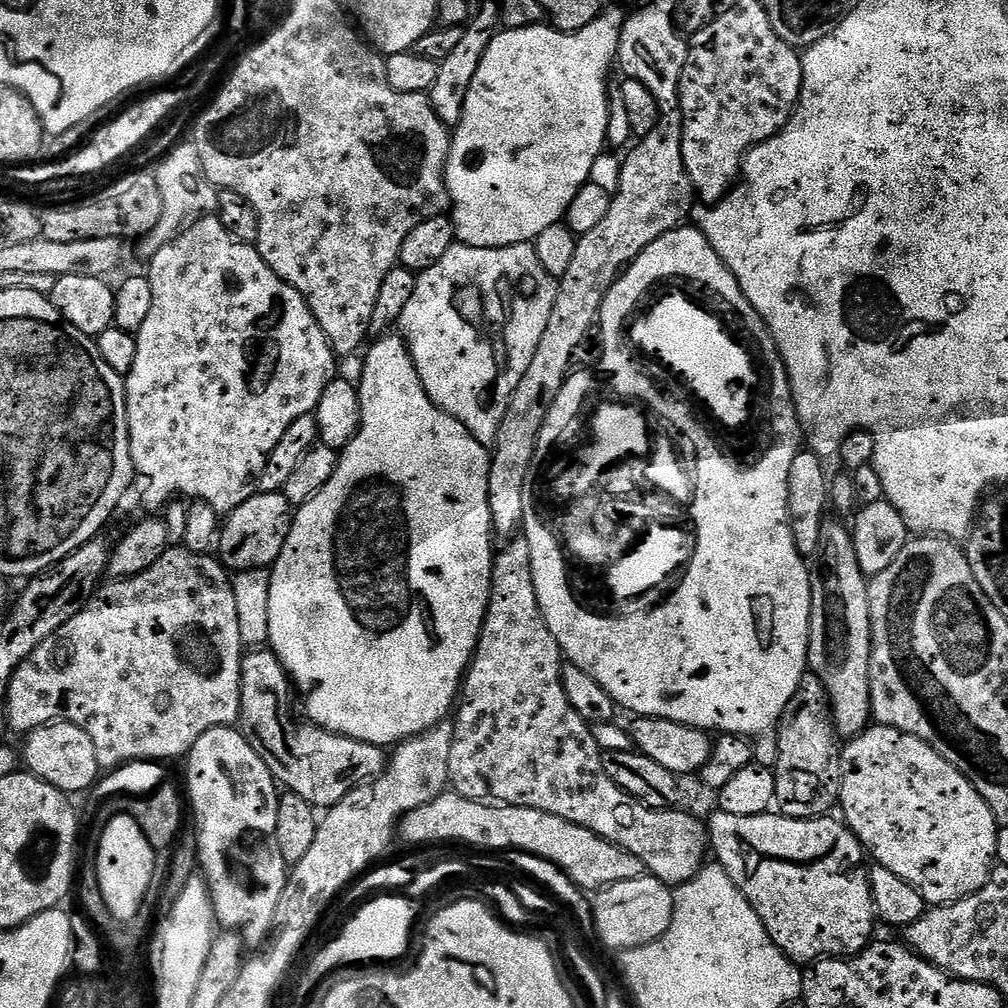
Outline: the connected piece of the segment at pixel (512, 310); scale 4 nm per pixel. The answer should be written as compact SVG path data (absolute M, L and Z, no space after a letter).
M454 242L434 266L430 266L426 271L419 273L414 286L414 294L410 302L406 302L406 310L402 310L400 315L399 331L402 339L408 346L408 353L412 356L414 366L418 370L418 378L422 378L422 386L426 394L440 407L446 414L458 418L474 438L483 448L491 449L498 434L498 426L502 426L502 414L506 414L506 406L510 406L510 398L522 382L522 374L526 374L526 369L530 367L530 362L534 358L534 350L538 350L538 342L542 342L542 334L546 330L546 322L550 322L550 310L554 310L554 298L556 297L557 277L546 274L542 270L542 262L538 262L538 254L532 244L515 244L505 248L475 248L466 246L459 242Z

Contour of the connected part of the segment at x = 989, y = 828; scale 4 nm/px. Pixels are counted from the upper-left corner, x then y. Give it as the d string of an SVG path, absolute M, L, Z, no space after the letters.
M881 724L869 726L860 735L851 737L843 745L840 753L840 798L838 808L839 811L844 811L842 819L847 824L848 829L860 839L860 844L865 853L871 859L873 856L879 867L890 870L892 873L898 874L898 878L910 882L910 886L916 888L918 894L922 894L925 905L953 904L978 890L982 890L982 886L988 883L988 877L992 874L996 859L996 834L998 831L996 815L990 810L990 806L984 801L982 794L978 794L978 790L974 790L974 786L970 781L958 770L954 770L954 766L950 766L950 762L946 762L946 758L942 758L942 754L938 754L938 750L934 750L926 742L922 742L922 738L914 738L902 730L894 730Z

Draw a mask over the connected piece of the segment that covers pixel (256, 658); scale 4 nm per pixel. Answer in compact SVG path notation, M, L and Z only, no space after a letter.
M252 650L245 655L240 663L240 718L238 727L244 733L246 742L254 746L254 754L266 762L272 771L272 777L277 785L283 786L287 791L298 794L298 798L306 798L313 808L327 810L333 808L350 790L358 785L373 780L384 772L386 752L381 745L358 742L349 736L340 736L336 732L327 732L314 723L303 719L295 720L292 717L292 704L288 701L288 688L290 692L290 677L282 662L271 650Z

